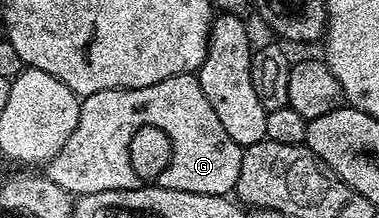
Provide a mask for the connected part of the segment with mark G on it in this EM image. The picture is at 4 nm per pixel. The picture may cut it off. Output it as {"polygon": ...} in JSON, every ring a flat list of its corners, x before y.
{"polygon":[[196,74,176,75,167,77,167,81,159,81,155,85,146,87,136,87,127,89,107,89,103,93,91,93,81,99,81,112,79,113,79,125,75,125,75,133,67,137,67,145,55,153,55,157,44,164,43,174,59,189,69,192,74,197,90,195,91,193,103,193,104,191,114,191,115,189,139,189,146,185,162,187,163,189,175,189,176,191,186,191,187,193,199,193,200,195,224,195,228,196,234,190,239,181,239,165,241,164,241,152,243,148,231,137,227,137,227,129,219,121,215,109,211,109,211,101,207,101,207,96,203,94,201,83,198,81]]}

